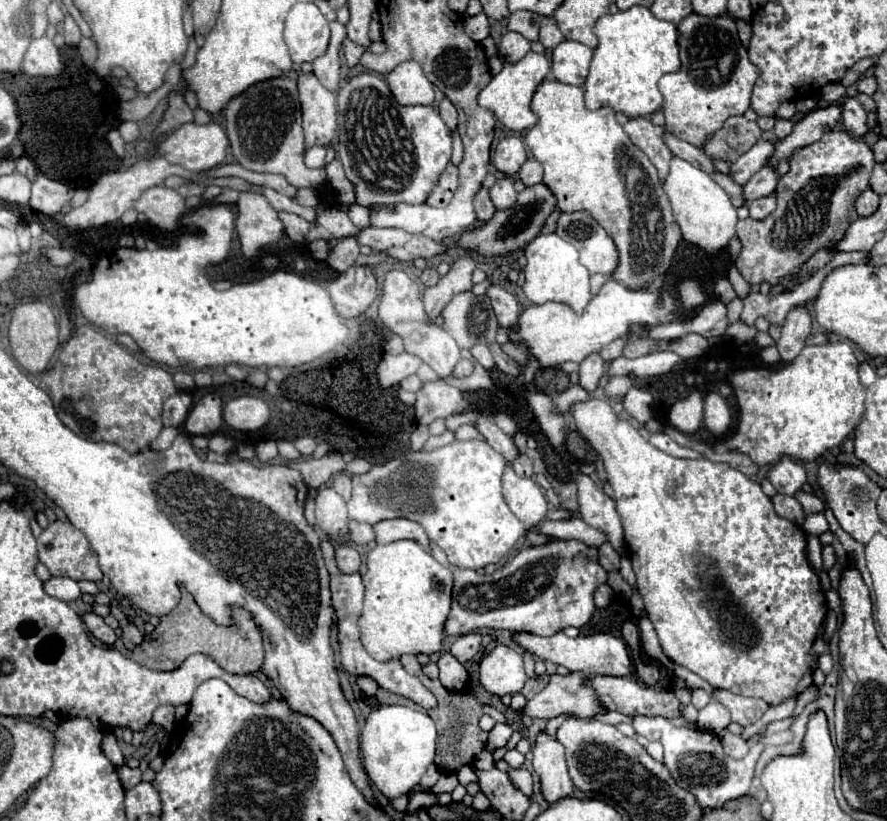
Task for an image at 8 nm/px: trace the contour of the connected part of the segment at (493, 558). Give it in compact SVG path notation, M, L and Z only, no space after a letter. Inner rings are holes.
M473 439L473 441L453 441L445 447L439 447L439 449L433 449L433 451L415 451L415 453L407 453L407 455L401 455L397 459L391 459L387 461L385 465L375 465L371 467L367 473L363 475L353 475L353 493L351 493L351 499L347 501L347 509L349 509L349 519L355 519L355 521L363 521L363 523L371 523L375 525L377 521L383 521L383 519L395 519L395 517L405 517L405 519L413 519L417 521L425 533L429 535L431 541L435 541L447 555L449 563L455 565L455 567L463 567L463 569L481 569L489 563L499 563L503 555L509 553L509 549L517 543L519 537L525 535L527 527L511 513L511 509L507 507L505 499L503 499L503 493L501 493L501 475L507 467L507 461L501 453L493 451L485 441L479 441L479 439Z

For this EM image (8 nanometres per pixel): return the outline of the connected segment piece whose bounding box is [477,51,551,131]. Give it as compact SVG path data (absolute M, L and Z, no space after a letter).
M529 51L517 63L503 63L503 69L497 75L493 75L489 85L479 93L477 103L481 107L493 111L493 115L503 123L503 127L507 127L511 131L531 129L537 123L537 115L531 111L531 97L533 97L537 85L549 75L549 71L551 71L549 59L541 53Z

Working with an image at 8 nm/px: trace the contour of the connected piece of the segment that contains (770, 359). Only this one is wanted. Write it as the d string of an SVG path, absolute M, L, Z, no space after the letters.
M769 346L761 349L759 355L762 362L768 366L774 365L781 360L776 346Z

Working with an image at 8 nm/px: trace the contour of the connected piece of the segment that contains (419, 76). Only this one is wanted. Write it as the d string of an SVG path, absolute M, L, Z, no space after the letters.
M415 61L399 63L387 75L387 85L401 105L431 105L435 97L433 85Z

